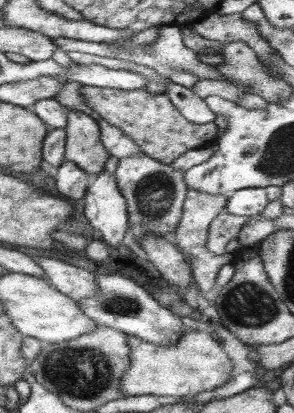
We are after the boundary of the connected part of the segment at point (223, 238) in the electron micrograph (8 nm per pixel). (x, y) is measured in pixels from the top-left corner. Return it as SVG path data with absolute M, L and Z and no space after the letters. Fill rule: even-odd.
M226 210L217 215L209 225L206 248L215 256L227 255L227 244L239 237L247 217L229 214Z

